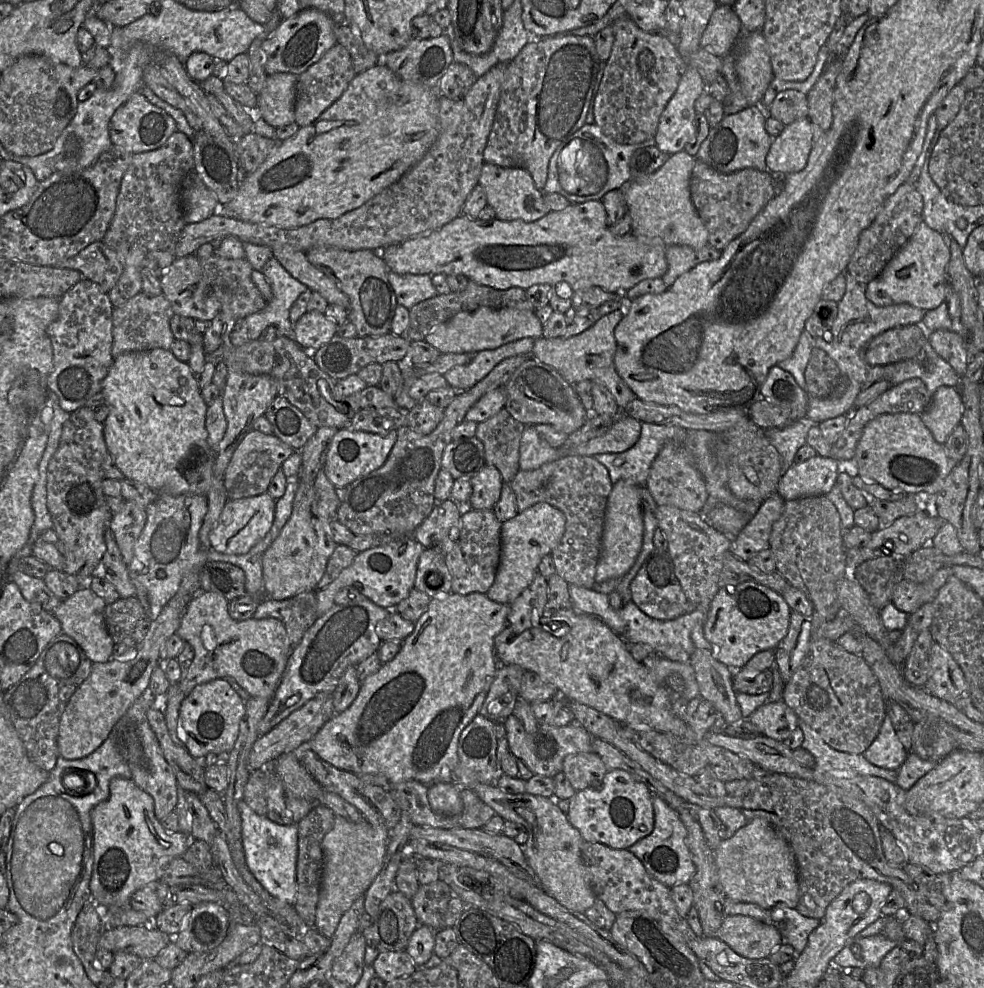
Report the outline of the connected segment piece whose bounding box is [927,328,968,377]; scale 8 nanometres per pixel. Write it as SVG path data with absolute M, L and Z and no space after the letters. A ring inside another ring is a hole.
M939 329L928 334L928 343L936 354L948 362L955 372L964 376L968 366L968 355L964 340L957 329Z

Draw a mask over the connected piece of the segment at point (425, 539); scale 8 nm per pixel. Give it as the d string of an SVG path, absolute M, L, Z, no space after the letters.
M452 499L438 501L429 516L414 531L413 537L425 548L434 548L445 555L456 543L450 538L452 528L461 530L463 508Z

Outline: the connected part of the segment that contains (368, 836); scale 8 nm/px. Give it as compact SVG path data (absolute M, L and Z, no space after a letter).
M335 816L331 829L325 834L322 840L324 856L324 867L319 892L319 899L316 908L315 928L327 938L335 933L340 920L353 903L365 892L381 871L386 855L389 830L384 826L373 826L368 821L351 822L342 816Z

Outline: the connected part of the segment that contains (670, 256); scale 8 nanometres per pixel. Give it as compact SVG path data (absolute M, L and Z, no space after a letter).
M709 244L700 249L682 245L668 246L666 247L667 271L661 278L669 288L683 273L702 262L716 260L721 254L722 251Z

